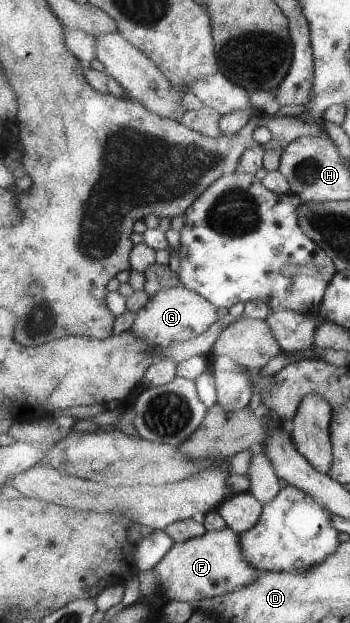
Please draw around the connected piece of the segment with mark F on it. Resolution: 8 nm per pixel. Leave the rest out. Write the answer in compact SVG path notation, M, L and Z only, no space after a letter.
M227 526L225 529L208 531L190 540L176 543L152 569L161 579L163 602L180 600L197 606L199 600L227 595L255 583L262 572L247 558L240 541L241 534Z

